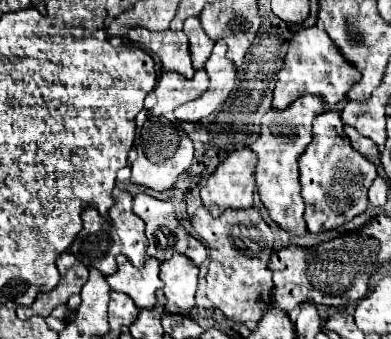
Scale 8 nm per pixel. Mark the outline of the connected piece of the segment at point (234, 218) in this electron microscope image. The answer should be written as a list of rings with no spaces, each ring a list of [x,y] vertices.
[[[199,206],[197,212],[191,216],[191,224],[203,244],[209,250],[209,272],[207,272],[207,296],[209,300],[231,320],[247,322],[263,318],[265,310],[271,306],[271,290],[273,290],[273,270],[269,270],[269,260],[273,254],[273,232],[259,216],[255,208],[235,210],[227,208],[221,216],[213,216],[207,206]]]

